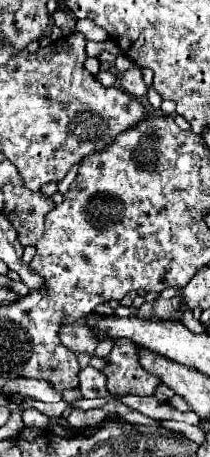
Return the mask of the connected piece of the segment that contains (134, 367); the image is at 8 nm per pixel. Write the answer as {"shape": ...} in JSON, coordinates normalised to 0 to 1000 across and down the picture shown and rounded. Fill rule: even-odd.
{"shape":[[[548,742],[529,772],[500,781],[510,803],[481,807],[510,825],[510,856],[538,864],[729,864],[757,825],[700,816],[652,790],[652,755],[633,746]]]}

